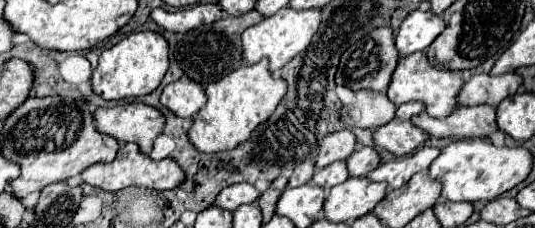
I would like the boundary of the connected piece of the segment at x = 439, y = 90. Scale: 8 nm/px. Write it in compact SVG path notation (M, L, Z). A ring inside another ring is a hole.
M413 53L413 55L407 55L399 61L393 77L391 77L391 83L389 83L389 89L387 89L387 97L395 103L395 105L403 105L403 103L409 103L409 101L421 101L425 105L425 111L431 115L431 117L447 117L455 107L457 107L457 101L455 101L455 95L459 93L463 85L463 79L461 79L461 73L451 73L451 71L441 71L441 69L435 69L425 53Z

